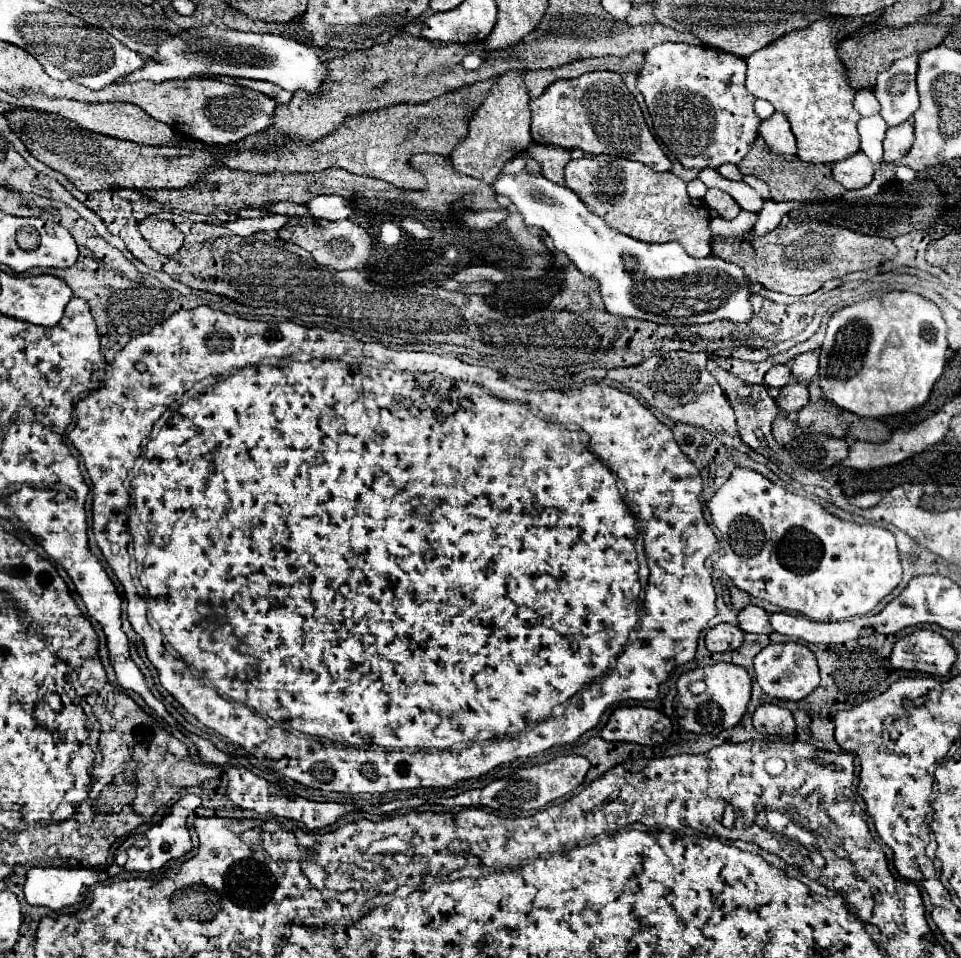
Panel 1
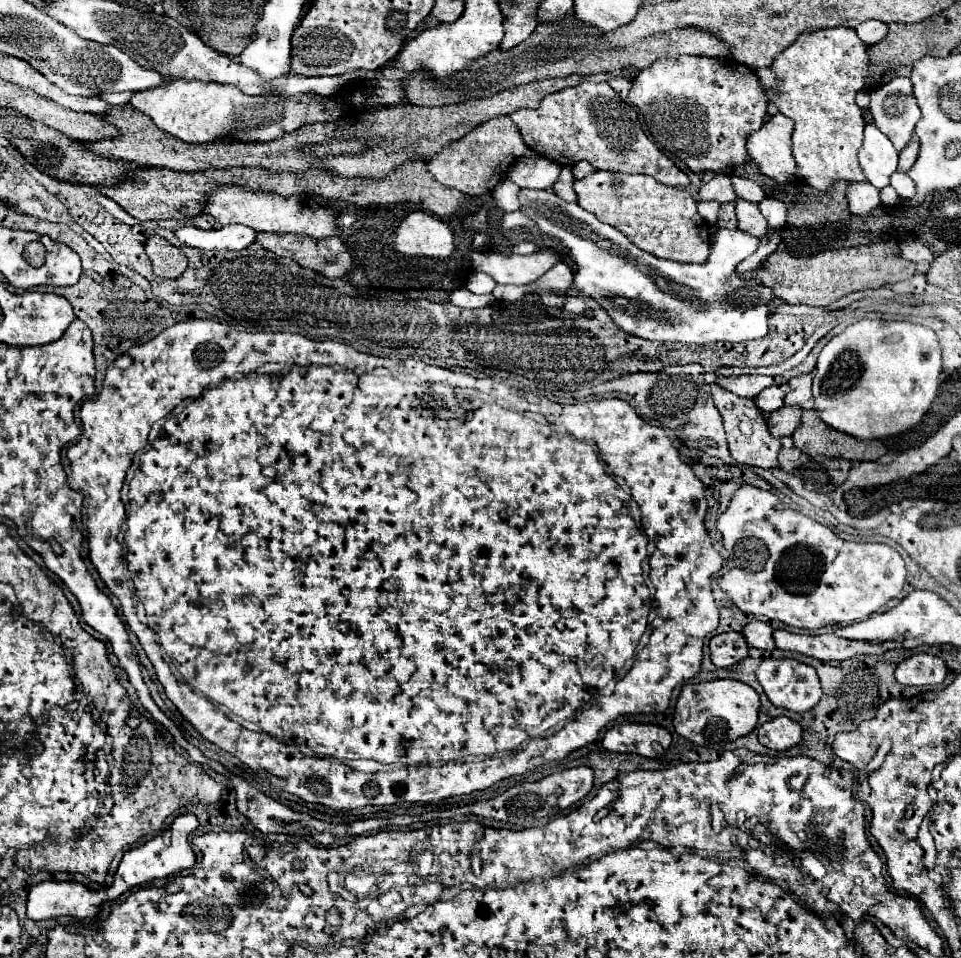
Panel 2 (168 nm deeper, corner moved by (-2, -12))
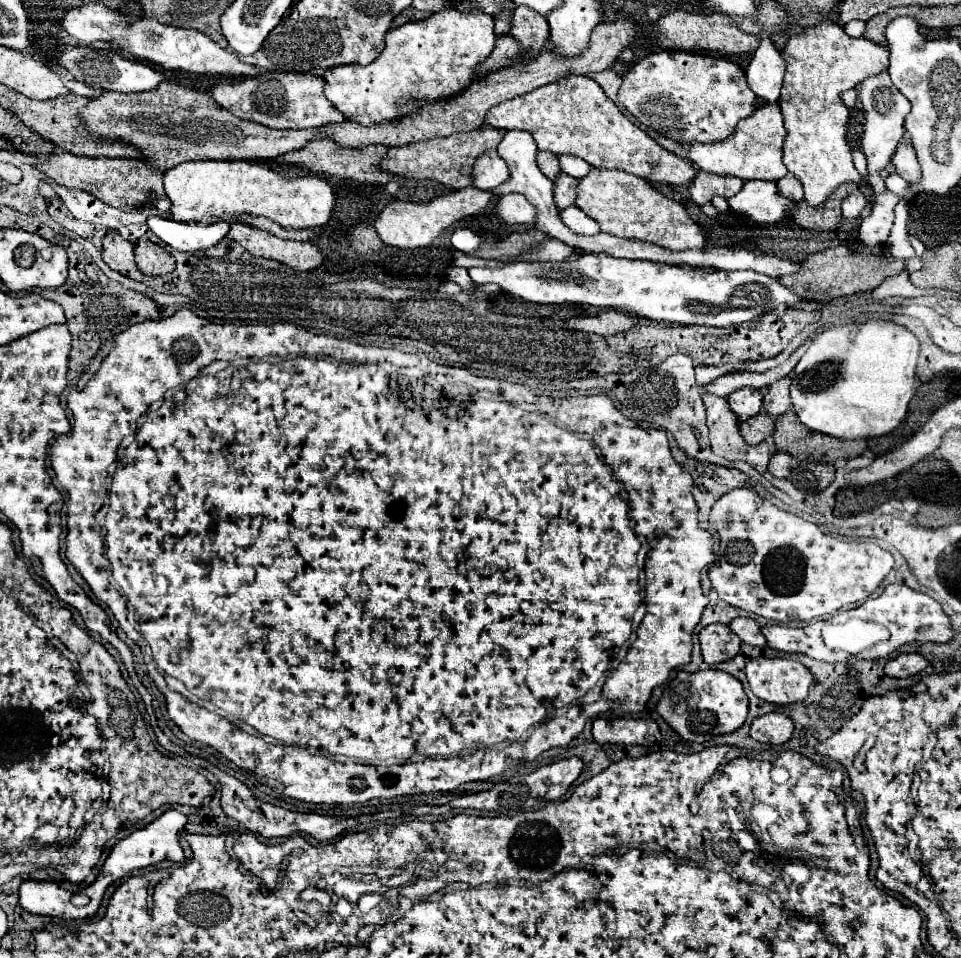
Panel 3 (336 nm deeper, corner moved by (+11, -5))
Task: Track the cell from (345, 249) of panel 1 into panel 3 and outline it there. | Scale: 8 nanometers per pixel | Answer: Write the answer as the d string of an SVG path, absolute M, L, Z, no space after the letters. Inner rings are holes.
M232 223L228 237L240 243L256 257L274 259L296 271L312 271L322 265L322 255L314 243L278 239L272 233L266 233L244 223Z

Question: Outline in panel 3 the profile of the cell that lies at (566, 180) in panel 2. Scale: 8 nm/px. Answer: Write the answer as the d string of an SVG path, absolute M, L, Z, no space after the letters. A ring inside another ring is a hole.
M562 173L554 183L554 203L562 211L564 207L572 207L576 203L576 187L578 179Z

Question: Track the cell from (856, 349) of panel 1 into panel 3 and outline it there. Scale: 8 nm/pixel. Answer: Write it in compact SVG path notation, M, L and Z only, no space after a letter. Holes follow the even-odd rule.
M870 319L860 325L834 327L820 333L808 351L802 355L792 371L790 399L800 423L810 431L824 433L838 439L866 439L878 437L878 429L896 429L906 417L908 403L914 395L916 361L920 345L918 339L902 325L882 319Z

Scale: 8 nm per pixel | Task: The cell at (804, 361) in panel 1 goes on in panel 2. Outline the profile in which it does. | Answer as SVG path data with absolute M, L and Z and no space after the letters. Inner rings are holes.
M801 374L801 376L795 376L791 378L787 384L789 384L789 392L785 394L785 404L791 404L791 406L807 406L807 402L811 400L811 382L813 382L813 376L811 374Z

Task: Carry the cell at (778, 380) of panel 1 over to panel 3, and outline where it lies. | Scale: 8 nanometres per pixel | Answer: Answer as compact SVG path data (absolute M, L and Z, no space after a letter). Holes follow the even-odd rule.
M744 387L744 389L734 391L726 401L728 401L732 413L734 413L740 421L744 421L744 419L750 419L750 417L754 417L756 413L760 413L760 409L762 409L760 399L762 399L762 395L760 395L758 389L748 389L748 387Z

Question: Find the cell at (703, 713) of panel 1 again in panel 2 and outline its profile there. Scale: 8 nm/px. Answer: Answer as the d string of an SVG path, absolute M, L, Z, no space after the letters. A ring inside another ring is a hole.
M711 680L699 684L685 684L681 688L673 714L673 726L675 732L689 742L721 750L723 744L749 734L757 726L757 714L759 696L751 686L737 680Z

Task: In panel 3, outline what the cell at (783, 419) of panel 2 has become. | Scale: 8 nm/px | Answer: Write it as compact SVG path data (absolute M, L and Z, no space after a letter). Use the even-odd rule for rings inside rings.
M754 415L752 419L746 419L740 423L740 435L748 445L758 445L764 439L768 439L774 431L774 419L770 415Z

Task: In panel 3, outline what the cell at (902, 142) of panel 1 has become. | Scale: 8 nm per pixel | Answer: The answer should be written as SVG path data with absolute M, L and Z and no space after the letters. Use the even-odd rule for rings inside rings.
M900 143L892 155L894 171L904 177L908 183L920 183L920 165L910 143Z

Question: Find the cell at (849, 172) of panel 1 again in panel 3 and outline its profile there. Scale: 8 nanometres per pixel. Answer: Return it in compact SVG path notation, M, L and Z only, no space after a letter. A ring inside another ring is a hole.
M856 189L852 195L848 195L844 199L844 203L842 203L842 215L848 217L848 219L856 219L856 217L860 217L860 213L862 213L864 207L866 207L866 197L864 197L864 193L860 189Z

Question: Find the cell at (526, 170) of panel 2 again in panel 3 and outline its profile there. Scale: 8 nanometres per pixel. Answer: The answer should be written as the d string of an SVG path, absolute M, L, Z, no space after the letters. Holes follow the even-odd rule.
M538 151L538 167L540 171L550 179L550 181L556 181L556 175L562 173L560 169L560 163L558 163L558 157L554 153L546 153L546 151Z

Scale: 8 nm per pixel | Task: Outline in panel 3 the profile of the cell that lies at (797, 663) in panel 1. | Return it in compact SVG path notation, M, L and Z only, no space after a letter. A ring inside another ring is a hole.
M752 659L746 665L752 693L774 705L790 705L808 697L812 673L794 659Z

